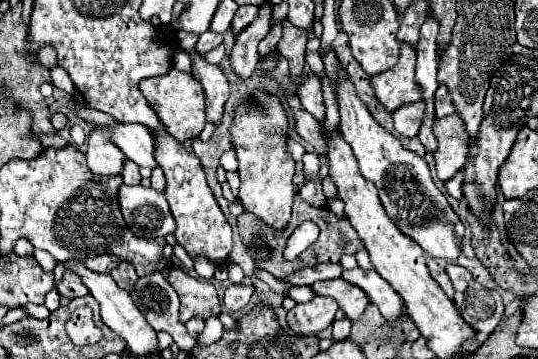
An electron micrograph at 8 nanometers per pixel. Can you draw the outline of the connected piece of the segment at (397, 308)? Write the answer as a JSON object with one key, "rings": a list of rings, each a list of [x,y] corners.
{"rings":[[[356,267],[350,271],[342,271],[342,279],[360,287],[368,295],[368,299],[380,309],[384,319],[392,321],[392,319],[398,319],[402,313],[406,313],[404,301],[400,299],[400,295],[374,269],[366,271],[362,267]]]}

